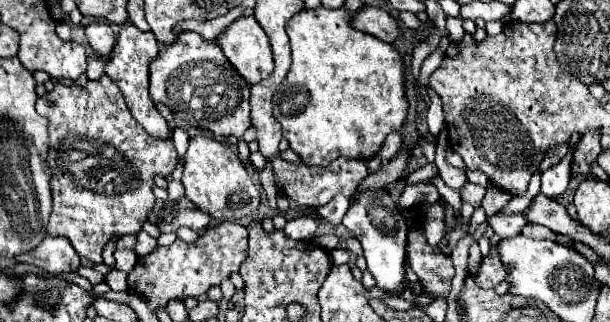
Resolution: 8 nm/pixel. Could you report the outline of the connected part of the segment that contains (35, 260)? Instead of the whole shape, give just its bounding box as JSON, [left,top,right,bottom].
[17,235,81,275]

